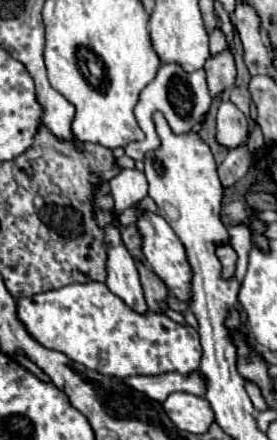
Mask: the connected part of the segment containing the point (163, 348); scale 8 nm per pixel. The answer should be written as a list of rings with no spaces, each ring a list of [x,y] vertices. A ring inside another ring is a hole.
[[[103,282],[69,284],[17,300],[19,320],[31,336],[51,350],[59,350],[73,362],[105,376],[155,376],[165,372],[193,374],[201,364],[199,332],[189,324],[177,324],[165,314],[147,310],[139,314],[115,296]]]

